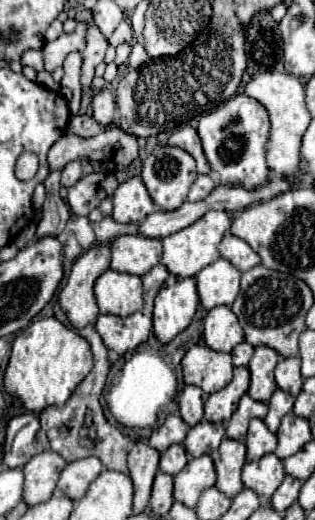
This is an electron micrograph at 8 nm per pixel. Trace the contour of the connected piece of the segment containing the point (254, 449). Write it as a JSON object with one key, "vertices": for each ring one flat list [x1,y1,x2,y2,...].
{"vertices":[[252,419,248,427,248,435,246,435,246,447,248,447,246,459,256,461,262,455,272,453,276,449,276,435,268,431,262,419]]}

